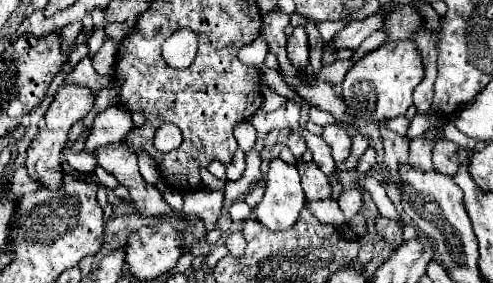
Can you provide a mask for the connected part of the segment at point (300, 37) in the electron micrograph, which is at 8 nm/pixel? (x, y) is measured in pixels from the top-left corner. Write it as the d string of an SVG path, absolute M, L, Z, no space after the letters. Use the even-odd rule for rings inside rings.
M295 27L287 39L287 55L297 69L305 69L309 65L309 43L303 27Z

